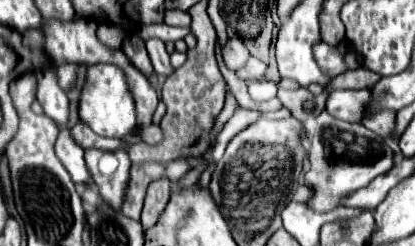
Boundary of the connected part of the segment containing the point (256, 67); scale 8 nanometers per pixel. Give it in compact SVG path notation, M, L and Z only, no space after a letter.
M251 57L249 61L247 61L247 65L245 67L241 67L241 71L237 73L241 79L249 79L249 81L259 81L259 79L263 79L265 77L265 69L267 69L267 65L265 63L261 63L261 61L257 61L255 57Z

